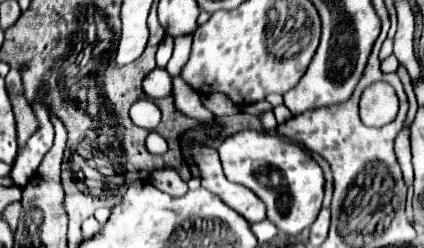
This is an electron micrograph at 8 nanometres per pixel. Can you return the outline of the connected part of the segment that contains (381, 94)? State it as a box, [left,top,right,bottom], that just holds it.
[361,82,399,126]

